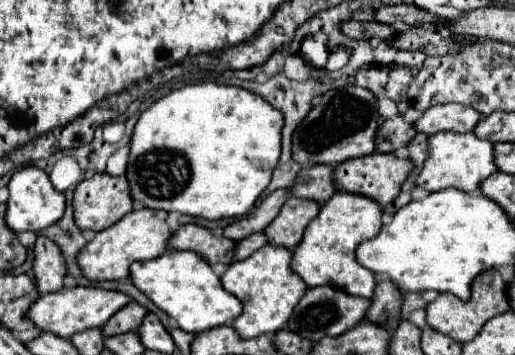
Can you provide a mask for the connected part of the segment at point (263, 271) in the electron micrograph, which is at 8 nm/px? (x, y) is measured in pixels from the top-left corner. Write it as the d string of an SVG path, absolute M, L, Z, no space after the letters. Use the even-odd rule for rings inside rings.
M265 244L249 258L229 264L225 274L221 276L223 288L243 302L241 316L233 320L233 328L239 334L239 338L275 334L277 330L285 328L291 310L307 290L307 286L303 286L303 282L299 282L299 278L295 278L295 274L287 270L287 262L291 262L291 252L287 248Z

